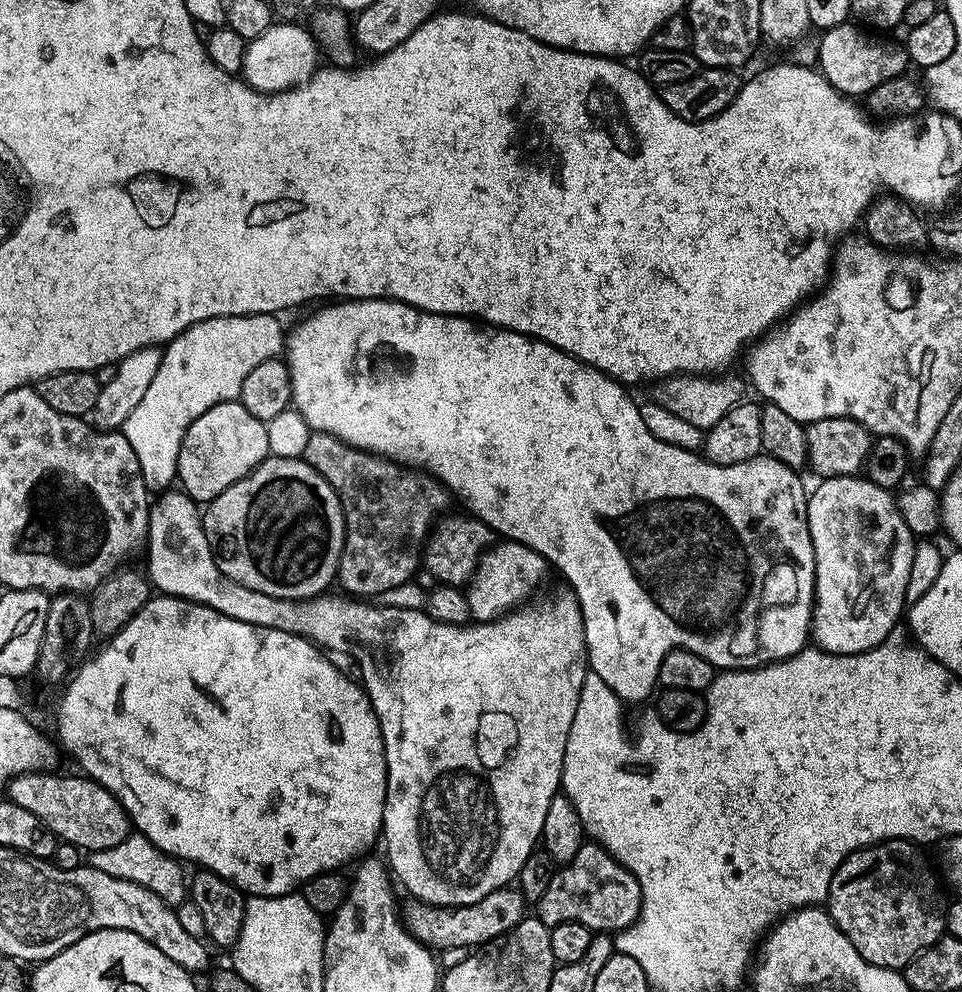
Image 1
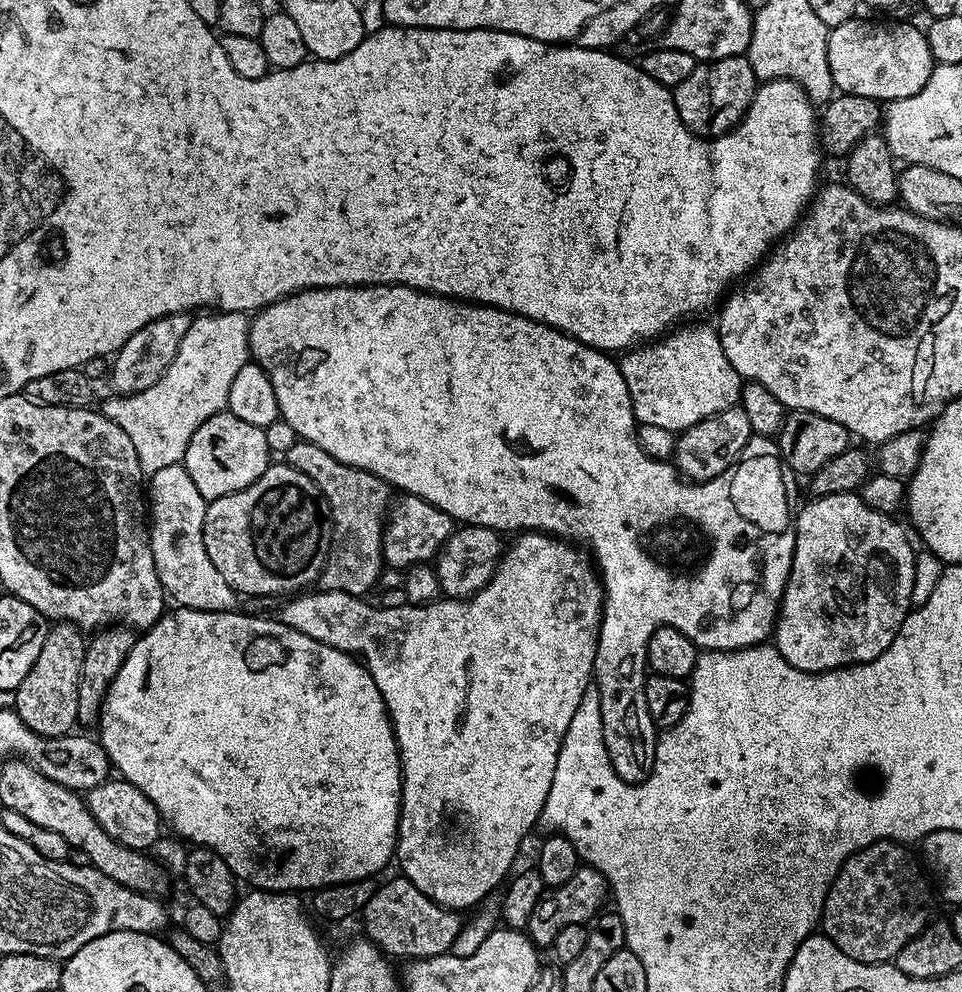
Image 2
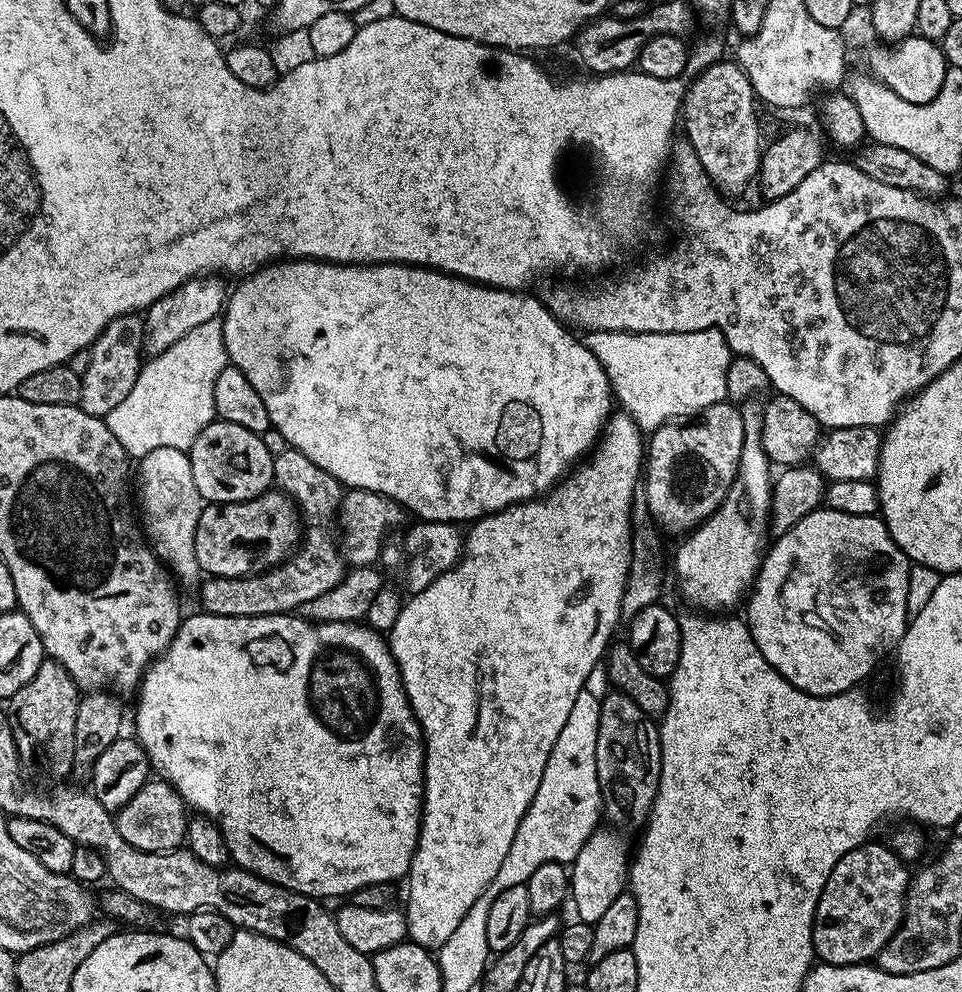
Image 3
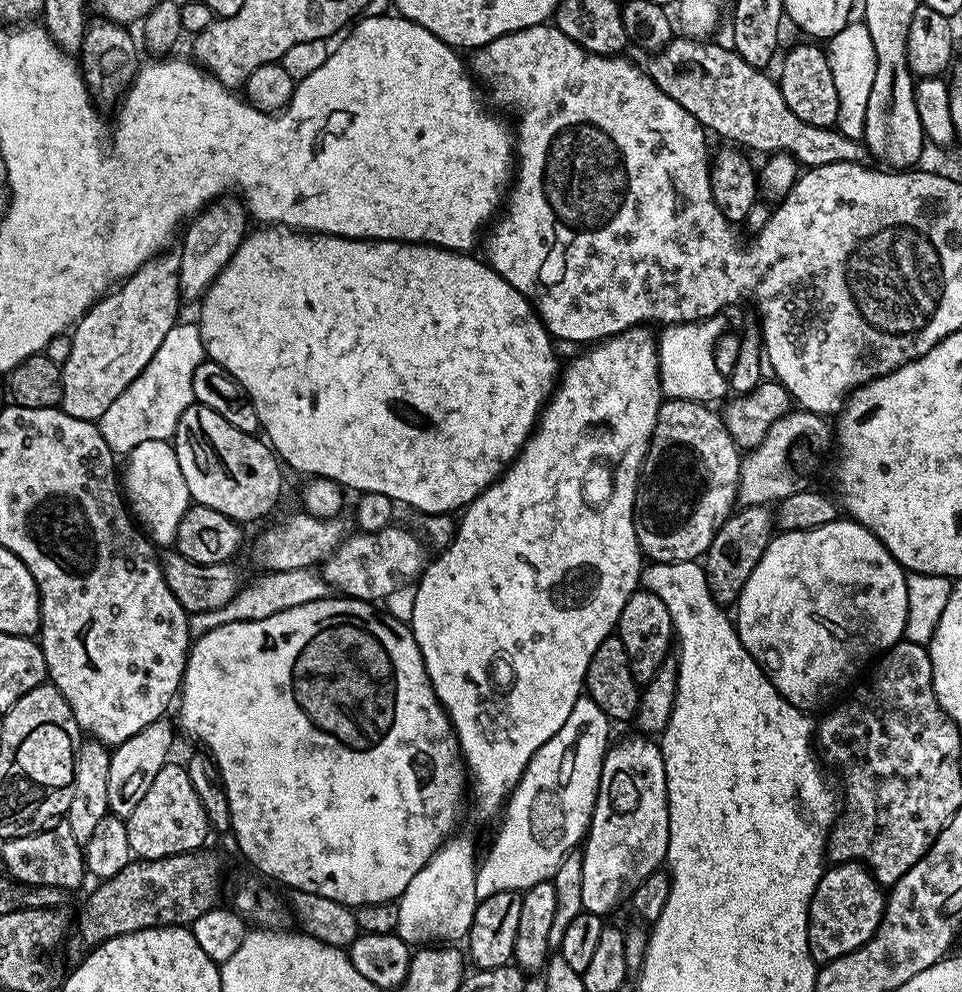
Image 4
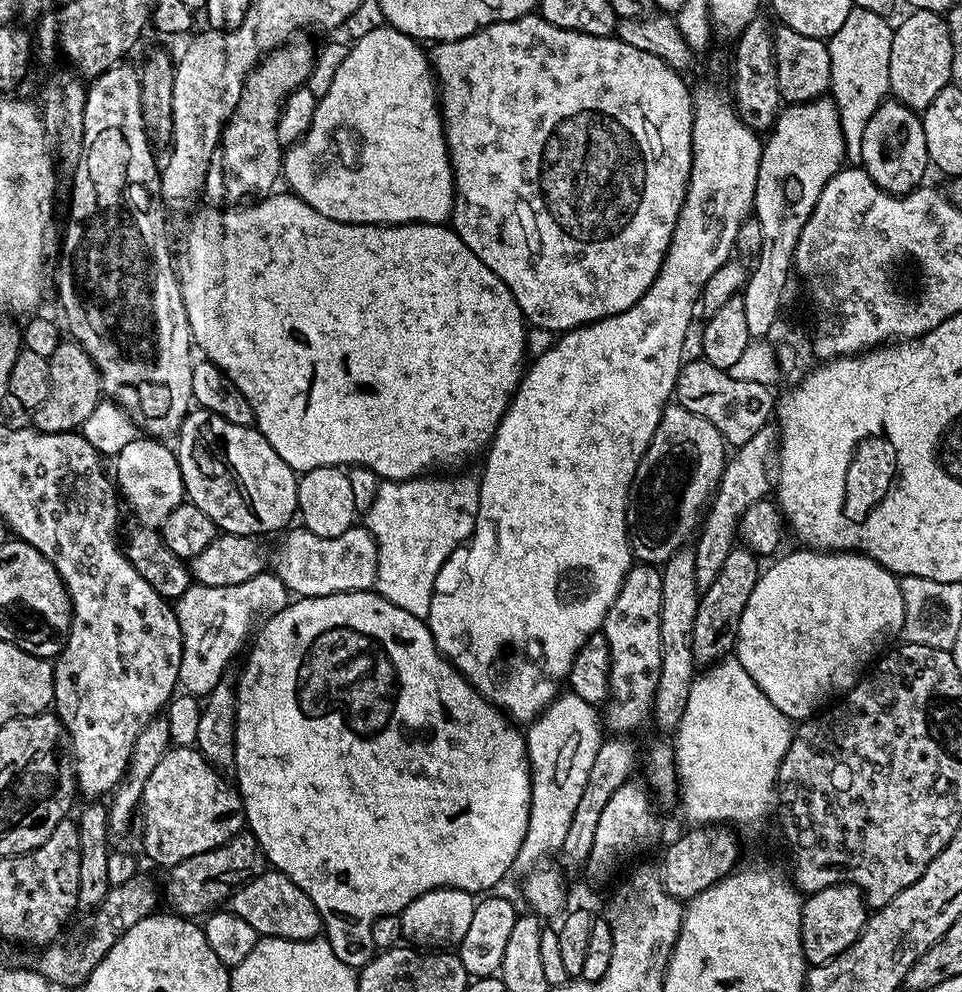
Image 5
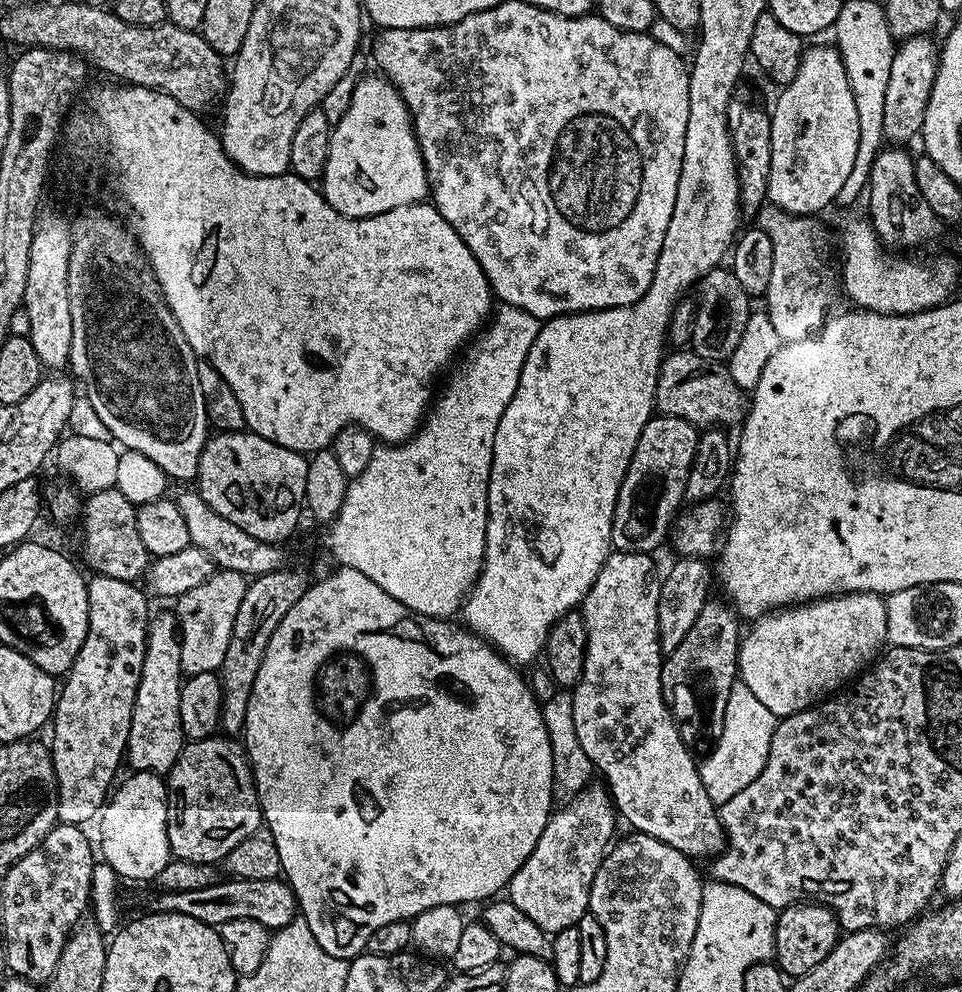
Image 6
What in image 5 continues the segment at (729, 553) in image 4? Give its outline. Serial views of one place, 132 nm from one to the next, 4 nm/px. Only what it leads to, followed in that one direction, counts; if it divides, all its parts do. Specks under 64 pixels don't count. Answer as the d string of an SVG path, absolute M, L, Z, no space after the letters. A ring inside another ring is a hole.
M736 546L730 554L726 554L726 562L723 563L722 570L718 570L714 582L710 582L710 586L700 593L692 639L697 665L711 666L725 659L735 649L742 610L746 610L746 602L750 602L750 594L761 571L761 561L748 548Z

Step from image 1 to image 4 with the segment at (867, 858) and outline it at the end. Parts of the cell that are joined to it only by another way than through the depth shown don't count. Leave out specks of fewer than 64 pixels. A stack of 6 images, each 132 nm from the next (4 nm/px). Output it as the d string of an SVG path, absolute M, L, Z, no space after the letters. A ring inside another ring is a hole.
M859 862L832 864L818 882L808 911L808 945L812 959L816 961L817 965L829 964L831 960L842 958L846 954L858 950L866 942L870 942L870 938L874 938L884 917L885 903L885 889L872 877L869 868Z

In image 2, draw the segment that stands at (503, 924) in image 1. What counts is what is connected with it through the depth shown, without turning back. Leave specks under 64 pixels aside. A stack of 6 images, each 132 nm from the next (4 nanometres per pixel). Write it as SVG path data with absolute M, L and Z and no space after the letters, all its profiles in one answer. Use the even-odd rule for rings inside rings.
M396 874L393 880L388 880L385 884L381 883L370 898L370 902L366 902L362 913L363 935L385 956L389 958L401 956L401 961L404 962L442 956L451 953L452 944L458 938L462 927L460 916L459 911L435 904L403 874Z

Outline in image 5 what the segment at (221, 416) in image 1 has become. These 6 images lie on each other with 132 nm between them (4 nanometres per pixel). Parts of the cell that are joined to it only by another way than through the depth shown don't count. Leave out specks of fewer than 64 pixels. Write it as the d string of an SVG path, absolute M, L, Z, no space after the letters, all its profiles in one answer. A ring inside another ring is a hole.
M197 407L184 419L176 442L174 451L182 470L184 495L216 523L221 533L260 538L263 532L287 529L293 523L292 515L294 518L298 512L297 473L278 458L259 428L234 426L234 422Z

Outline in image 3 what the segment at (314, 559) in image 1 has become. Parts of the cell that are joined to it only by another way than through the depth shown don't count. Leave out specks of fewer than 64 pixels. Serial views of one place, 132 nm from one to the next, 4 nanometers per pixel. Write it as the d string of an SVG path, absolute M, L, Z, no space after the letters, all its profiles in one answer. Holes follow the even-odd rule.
M269 490L233 504L205 503L200 510L198 530L194 530L194 554L201 573L208 576L251 576L253 572L274 568L293 555L292 547L300 540L300 524L302 517L295 500L279 490Z

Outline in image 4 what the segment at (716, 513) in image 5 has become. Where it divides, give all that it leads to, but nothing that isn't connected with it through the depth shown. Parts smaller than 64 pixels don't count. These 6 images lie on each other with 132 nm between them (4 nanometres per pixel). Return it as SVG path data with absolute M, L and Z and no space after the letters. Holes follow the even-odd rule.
M789 410L762 438L762 442L751 449L740 462L740 485L736 490L739 503L744 506L775 505L809 487L812 476L812 459L816 451L824 452L834 444L834 428L827 424L823 415L803 410Z

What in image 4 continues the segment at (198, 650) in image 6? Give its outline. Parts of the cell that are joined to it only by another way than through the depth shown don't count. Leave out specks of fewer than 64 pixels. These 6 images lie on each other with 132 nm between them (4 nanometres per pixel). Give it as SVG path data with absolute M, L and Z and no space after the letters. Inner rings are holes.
M311 568L269 572L261 575L261 577L254 584L252 582L247 583L226 606L219 607L218 610L193 613L188 621L189 633L193 637L197 637L230 622L260 621L262 618L268 618L273 614L281 613L282 610L305 605L306 602L322 600L330 592L323 575Z

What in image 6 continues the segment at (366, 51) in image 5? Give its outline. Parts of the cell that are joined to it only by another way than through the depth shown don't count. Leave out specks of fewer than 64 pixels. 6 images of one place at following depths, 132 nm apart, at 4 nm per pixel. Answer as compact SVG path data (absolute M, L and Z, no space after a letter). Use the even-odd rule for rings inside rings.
M383 75L368 76L356 84L352 97L348 100L348 109L332 126L330 150L326 154L326 166L322 177L322 191L326 202L338 210L338 214L361 220L398 206L410 206L421 203L429 195L428 175L422 162L420 147L412 126L412 116L408 112L398 89Z

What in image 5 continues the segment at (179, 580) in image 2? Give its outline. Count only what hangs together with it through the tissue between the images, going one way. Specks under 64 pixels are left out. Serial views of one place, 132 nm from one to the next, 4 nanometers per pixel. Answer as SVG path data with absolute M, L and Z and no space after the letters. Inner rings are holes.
M137 438L114 457L115 487L118 489L123 503L125 505L128 503L132 507L133 514L140 519L137 521L145 528L159 529L164 519L186 500L178 458L175 451L169 445L167 448L164 444L167 443L156 438Z

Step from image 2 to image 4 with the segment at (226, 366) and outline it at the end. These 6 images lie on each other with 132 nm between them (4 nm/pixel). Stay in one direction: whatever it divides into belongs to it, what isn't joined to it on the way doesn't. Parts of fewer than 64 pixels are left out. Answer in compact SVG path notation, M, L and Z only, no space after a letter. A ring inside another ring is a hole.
M176 323L170 334L162 338L162 346L158 346L146 370L114 398L106 414L102 414L98 427L102 438L106 438L106 446L114 453L126 454L134 450L134 446L142 446L142 442L171 441L176 434L178 418L182 418L184 411L194 403L194 370L198 370L205 359L199 323Z

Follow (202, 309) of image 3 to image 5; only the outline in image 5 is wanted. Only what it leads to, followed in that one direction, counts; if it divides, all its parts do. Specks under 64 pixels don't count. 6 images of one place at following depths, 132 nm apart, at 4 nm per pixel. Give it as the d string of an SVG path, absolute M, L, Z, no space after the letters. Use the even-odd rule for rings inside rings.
M301 38L293 39L268 53L263 61L256 65L242 86L242 98L238 98L238 106L220 135L218 146L214 150L214 158L210 158L210 166L206 170L206 182L202 193L203 199L212 206L236 206L253 198L263 198L277 187L276 179L282 176L282 145L278 138L278 118L284 100L296 88L305 87L309 83L308 75L316 64L316 52Z

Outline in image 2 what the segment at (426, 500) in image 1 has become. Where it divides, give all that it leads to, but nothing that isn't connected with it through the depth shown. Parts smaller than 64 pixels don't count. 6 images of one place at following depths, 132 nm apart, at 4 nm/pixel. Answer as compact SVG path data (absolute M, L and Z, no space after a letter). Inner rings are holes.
M298 438L282 456L290 467L302 470L302 474L306 474L306 478L318 486L332 513L332 549L328 552L326 566L320 571L319 591L367 597L367 592L379 585L380 574L386 567L382 538L384 522L394 496L393 489L376 474L338 462L334 454L326 454L322 446L309 440Z

